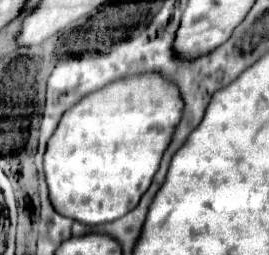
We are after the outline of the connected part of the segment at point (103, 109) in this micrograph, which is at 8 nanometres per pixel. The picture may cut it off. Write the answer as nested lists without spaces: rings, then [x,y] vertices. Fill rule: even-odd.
[[[143,74],[117,80],[107,88],[87,94],[81,102],[69,108],[63,114],[45,152],[45,178],[53,208],[61,216],[77,220],[85,226],[113,222],[131,212],[131,208],[139,204],[159,168],[163,150],[173,136],[175,124],[179,122],[181,108],[183,102],[177,86],[163,80],[161,74]]]

